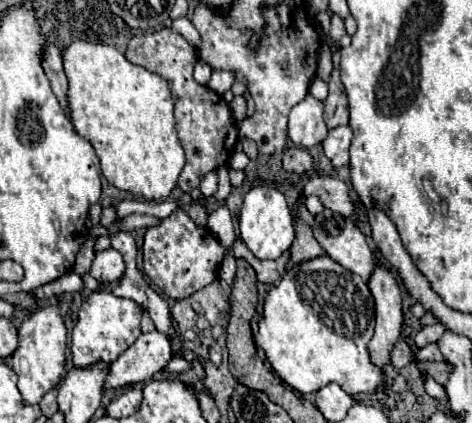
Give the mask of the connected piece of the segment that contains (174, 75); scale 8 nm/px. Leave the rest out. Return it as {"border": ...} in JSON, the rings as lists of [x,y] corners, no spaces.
{"border":[[[162,28],[152,34],[136,34],[126,48],[126,58],[132,64],[140,64],[150,72],[156,72],[164,80],[168,80],[172,98],[176,102],[176,132],[178,142],[186,152],[186,166],[178,176],[178,186],[184,192],[192,192],[200,186],[200,180],[210,170],[224,166],[230,156],[234,154],[234,146],[238,140],[238,126],[232,118],[230,106],[224,102],[222,96],[212,92],[206,86],[200,86],[192,78],[192,70],[196,64],[194,46],[186,42],[182,34],[172,32],[172,28]]]}

